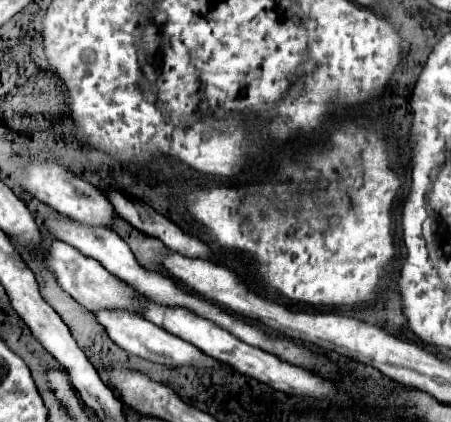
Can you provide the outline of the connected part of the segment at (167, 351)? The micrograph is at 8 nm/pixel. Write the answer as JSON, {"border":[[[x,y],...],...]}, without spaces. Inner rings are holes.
{"border":[[[98,310],[94,312],[96,320],[104,326],[104,330],[108,332],[108,336],[126,352],[136,354],[140,358],[146,358],[150,362],[156,364],[164,364],[164,366],[202,366],[202,368],[212,368],[218,362],[210,356],[206,356],[204,352],[200,352],[196,346],[182,342],[182,338],[166,332],[160,326],[154,326],[152,322],[144,320],[140,314],[136,312],[126,312],[126,310]]]}

